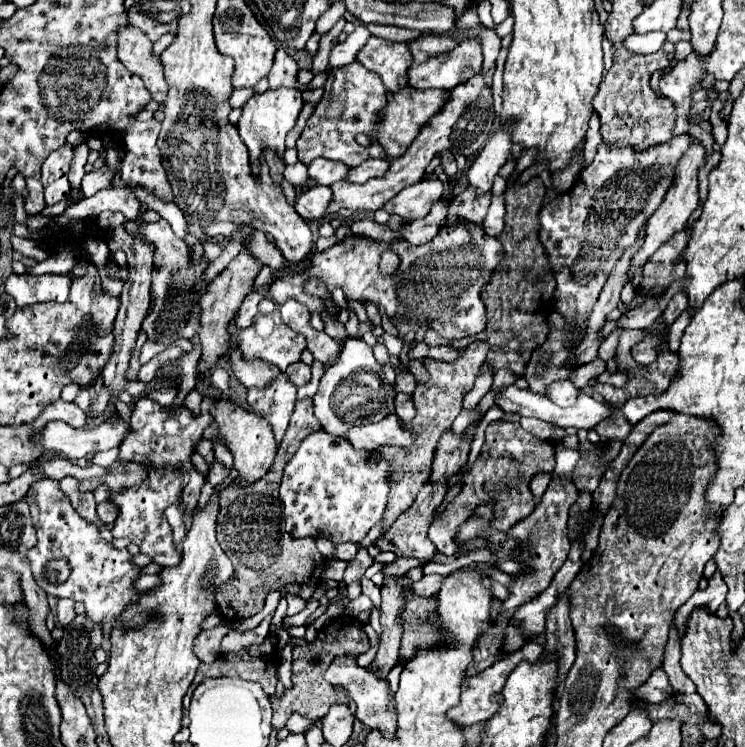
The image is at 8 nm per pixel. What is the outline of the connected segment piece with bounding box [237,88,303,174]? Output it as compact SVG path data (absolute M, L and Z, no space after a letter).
M277 88L277 90L267 90L263 94L253 94L247 104L243 106L243 114L239 118L239 134L243 142L249 148L251 156L251 166L253 174L259 174L259 156L263 150L273 148L279 154L285 152L285 136L287 132L295 126L295 120L303 108L303 98L299 88Z

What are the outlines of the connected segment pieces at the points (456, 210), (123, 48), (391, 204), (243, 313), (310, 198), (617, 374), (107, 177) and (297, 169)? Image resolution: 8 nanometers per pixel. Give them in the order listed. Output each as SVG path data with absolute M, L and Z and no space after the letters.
M465 186L465 190L461 194L457 194L457 198L451 200L449 204L449 222L453 218L465 218L469 222L481 222L487 216L489 204L491 204L491 192L487 196L475 196L475 192L471 192L471 186Z
M123 26L117 32L117 54L121 64L137 74L145 88L151 92L151 98L159 104L165 102L167 82L163 78L163 66L157 56L151 52L151 42L135 26Z
M425 174L417 184L403 188L389 202L385 202L385 210L389 214L399 214L405 220L417 220L429 214L431 206L441 200L445 184L435 174Z
M253 290L251 294L247 294L245 300L243 300L243 304L241 304L239 310L237 310L237 316L235 316L233 324L235 324L235 326L241 326L241 328L251 326L255 314L257 314L257 304L261 302L261 298L265 298L263 292L255 292L255 290Z
M313 186L307 192L301 192L297 196L295 210L305 220L319 220L325 216L329 204L331 204L331 188L329 186Z
M605 370L603 374L599 374L595 378L595 382L605 382L605 384L611 384L615 388L623 388L623 384L627 384L627 380L629 380L629 374L625 370L615 370L615 372Z
M105 164L103 168L95 170L95 172L87 172L85 178L83 178L83 184L81 184L83 196L93 196L93 194L97 194L99 190L109 188L113 176L115 176L115 172L113 172L107 164Z
M297 162L293 166L287 166L287 170L285 170L285 180L289 184L293 184L295 188L301 188L307 182L307 178L309 178L307 176L307 166L303 162Z

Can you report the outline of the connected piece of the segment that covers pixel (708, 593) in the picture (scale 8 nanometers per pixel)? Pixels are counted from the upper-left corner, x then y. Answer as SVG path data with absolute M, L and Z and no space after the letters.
M715 572L713 578L709 580L707 590L703 590L703 592L697 590L697 592L695 592L695 594L677 610L675 622L677 622L679 632L683 634L683 630L685 630L685 626L687 626L687 618L689 618L689 614L691 614L695 608L705 606L709 612L717 612L719 604L725 602L725 596L727 596L727 584L723 582L721 574Z

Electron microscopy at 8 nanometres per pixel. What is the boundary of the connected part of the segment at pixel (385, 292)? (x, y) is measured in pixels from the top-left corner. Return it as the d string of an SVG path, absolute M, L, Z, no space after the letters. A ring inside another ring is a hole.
M483 232L483 244L477 244L475 240L469 240L465 246L455 250L441 250L439 252L439 238L413 246L403 240L395 240L391 244L373 240L367 236L347 236L345 240L337 242L325 252L315 252L309 258L309 266L303 270L289 268L283 276L275 278L269 286L269 296L283 304L285 300L293 298L299 300L303 306L307 306L309 312L315 312L325 322L325 332L337 340L345 340L345 326L339 322L339 312L329 312L329 304L321 296L311 296L305 292L307 280L317 278L325 284L327 292L333 292L337 288L343 290L347 304L351 302L369 302L377 308L383 308L385 314L393 320L393 326L397 328L397 338L405 340L409 332L415 334L415 340L411 342L411 348L423 342L423 336L427 330L435 330L439 336L447 340L465 338L471 334L477 334L485 328L485 308L479 300L479 284L481 280L475 280L473 272L495 272L495 266L503 258L503 246L495 236L489 236ZM383 252L395 252L399 256L399 268L393 274L383 274L379 270L379 260ZM463 264L477 264L477 268L465 268Z

